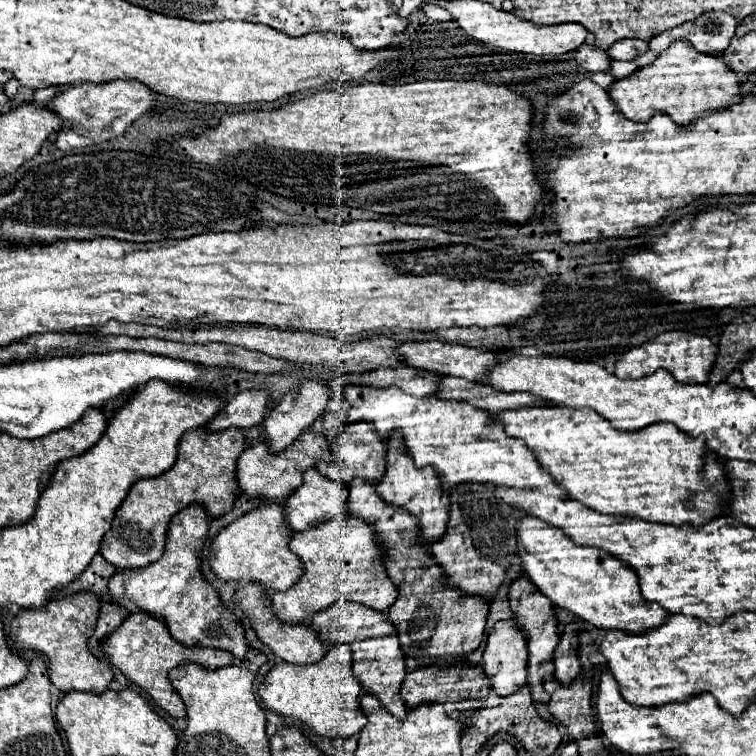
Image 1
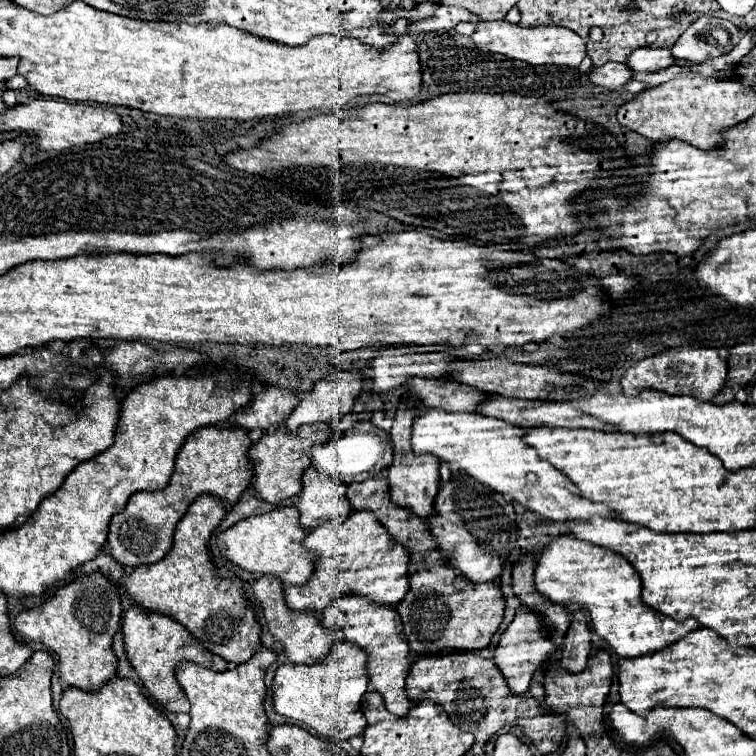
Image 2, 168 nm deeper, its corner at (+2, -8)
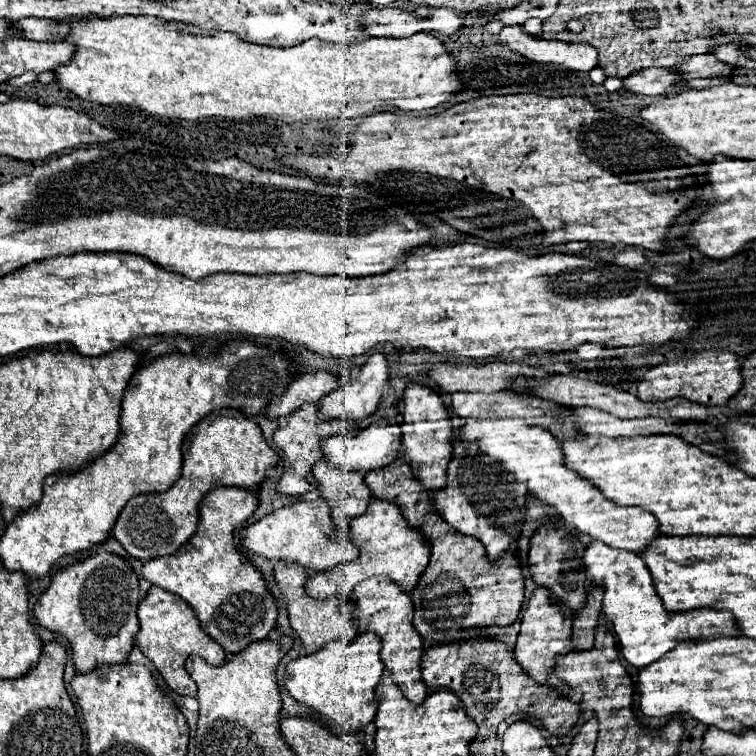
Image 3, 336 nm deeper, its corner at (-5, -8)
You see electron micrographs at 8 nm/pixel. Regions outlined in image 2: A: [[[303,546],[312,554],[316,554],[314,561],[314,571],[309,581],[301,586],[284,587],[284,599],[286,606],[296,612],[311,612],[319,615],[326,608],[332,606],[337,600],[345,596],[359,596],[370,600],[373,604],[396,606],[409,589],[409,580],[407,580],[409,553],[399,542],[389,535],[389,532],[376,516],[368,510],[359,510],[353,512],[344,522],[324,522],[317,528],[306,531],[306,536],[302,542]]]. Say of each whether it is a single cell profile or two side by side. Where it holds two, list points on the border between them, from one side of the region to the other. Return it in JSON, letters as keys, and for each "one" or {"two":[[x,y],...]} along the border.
{"A":"one"}

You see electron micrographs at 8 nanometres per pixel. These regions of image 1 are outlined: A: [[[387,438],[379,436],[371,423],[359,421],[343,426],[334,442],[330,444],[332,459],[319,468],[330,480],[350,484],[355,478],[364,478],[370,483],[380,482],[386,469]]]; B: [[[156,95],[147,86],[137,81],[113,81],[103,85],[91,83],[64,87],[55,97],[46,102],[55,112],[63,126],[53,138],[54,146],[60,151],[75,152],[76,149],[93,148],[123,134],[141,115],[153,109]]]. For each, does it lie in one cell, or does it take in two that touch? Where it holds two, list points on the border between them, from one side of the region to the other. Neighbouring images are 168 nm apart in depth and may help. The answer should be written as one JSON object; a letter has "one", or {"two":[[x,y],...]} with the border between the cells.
{"A":"one","B":"one"}

